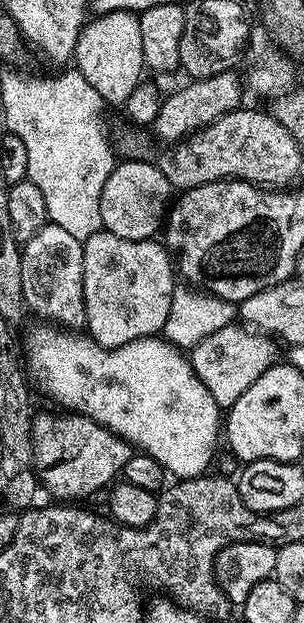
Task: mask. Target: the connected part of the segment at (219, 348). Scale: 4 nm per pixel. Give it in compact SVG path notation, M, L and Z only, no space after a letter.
M239 324L226 326L212 338L198 342L190 351L189 357L191 367L195 369L205 388L209 388L213 400L221 408L230 408L259 373L276 361L274 344L263 334L242 330Z

